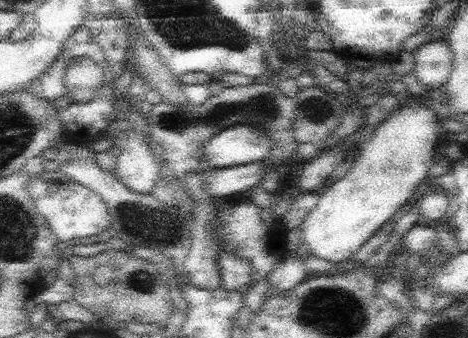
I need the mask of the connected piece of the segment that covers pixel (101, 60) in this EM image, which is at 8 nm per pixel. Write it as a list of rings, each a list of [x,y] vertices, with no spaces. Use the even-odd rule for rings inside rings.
[[[81,24],[81,26],[67,38],[65,48],[61,50],[61,56],[57,58],[57,62],[53,62],[51,68],[39,78],[39,82],[41,82],[41,86],[39,86],[39,88],[41,88],[41,94],[53,102],[55,98],[59,98],[59,96],[65,94],[65,84],[63,84],[63,80],[65,80],[65,68],[67,68],[69,60],[71,60],[71,58],[77,58],[77,60],[79,60],[79,58],[83,58],[83,56],[85,56],[85,58],[91,58],[93,62],[97,62],[97,64],[103,68],[103,84],[101,84],[99,94],[97,94],[93,100],[89,100],[87,104],[69,104],[65,110],[59,112],[59,114],[61,114],[61,122],[67,126],[67,130],[69,130],[69,132],[77,132],[77,134],[83,134],[85,128],[99,126],[99,124],[107,118],[107,114],[111,112],[111,86],[109,86],[109,82],[113,82],[111,66],[109,66],[103,50],[101,50],[101,46],[97,46],[97,40],[91,36],[91,32],[89,32],[87,26]]]

